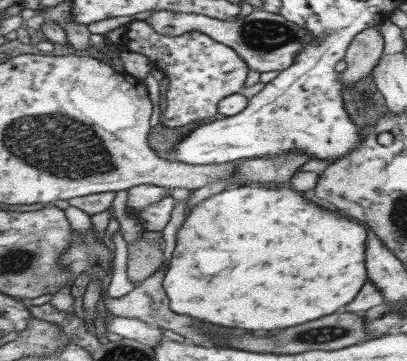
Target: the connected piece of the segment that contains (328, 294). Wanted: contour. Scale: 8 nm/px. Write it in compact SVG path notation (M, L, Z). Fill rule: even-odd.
M280 183L279 186L267 185L263 186L243 186L227 187L219 194L211 195L208 199L197 203L190 213L185 217L184 222L176 233L176 246L172 253L172 258L166 270L165 278L163 278L163 288L167 295L170 309L175 314L187 314L211 324L219 324L219 326L229 326L229 328L243 328L243 330L279 330L279 328L289 328L289 326L297 326L309 320L317 320L323 318L327 314L333 314L335 310L339 310L341 306L349 304L357 292L361 290L365 280L368 280L367 272L365 272L365 244L368 239L368 230L363 226L362 222L347 218L343 214L331 212L331 209L325 210L323 206L317 206L315 202L309 202L307 196L313 196L312 193L298 191L294 186L287 183Z

